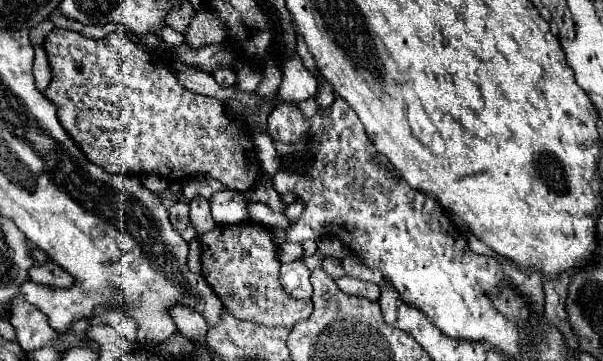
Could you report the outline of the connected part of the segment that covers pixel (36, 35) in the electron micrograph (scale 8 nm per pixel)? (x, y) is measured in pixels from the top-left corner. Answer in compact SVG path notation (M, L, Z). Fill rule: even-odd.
M46 18L46 20L42 20L40 24L36 24L32 30L30 30L30 40L32 40L32 44L42 44L44 42L44 36L50 32L50 28L52 28L54 24Z

